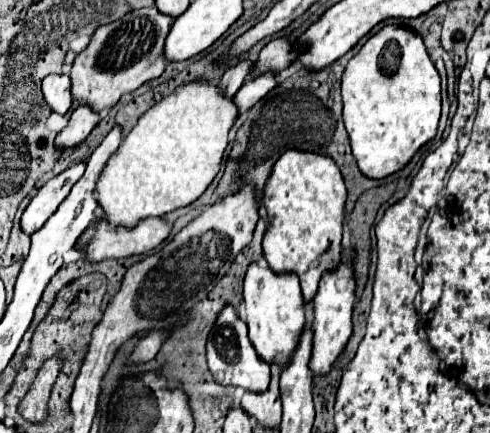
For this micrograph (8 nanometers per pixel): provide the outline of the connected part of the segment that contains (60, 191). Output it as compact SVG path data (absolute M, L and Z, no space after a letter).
M77 162L73 164L69 170L61 172L59 176L51 178L39 192L37 196L29 202L29 206L25 208L23 216L21 216L21 228L27 234L33 234L35 230L39 230L49 218L51 214L55 214L55 208L59 208L59 204L67 198L67 194L71 192L73 184L83 176L87 162Z

